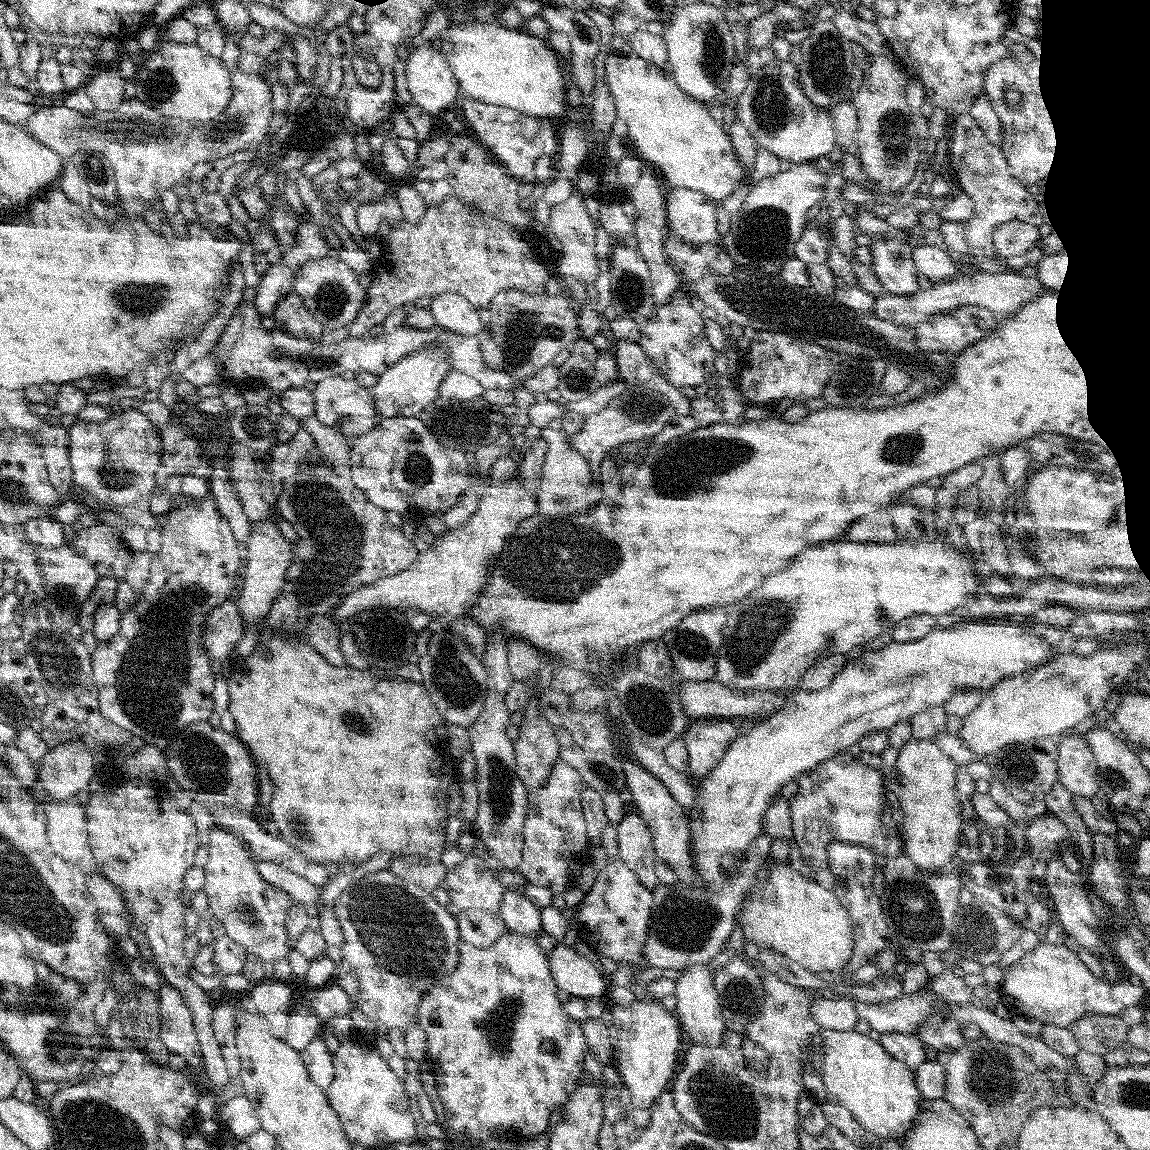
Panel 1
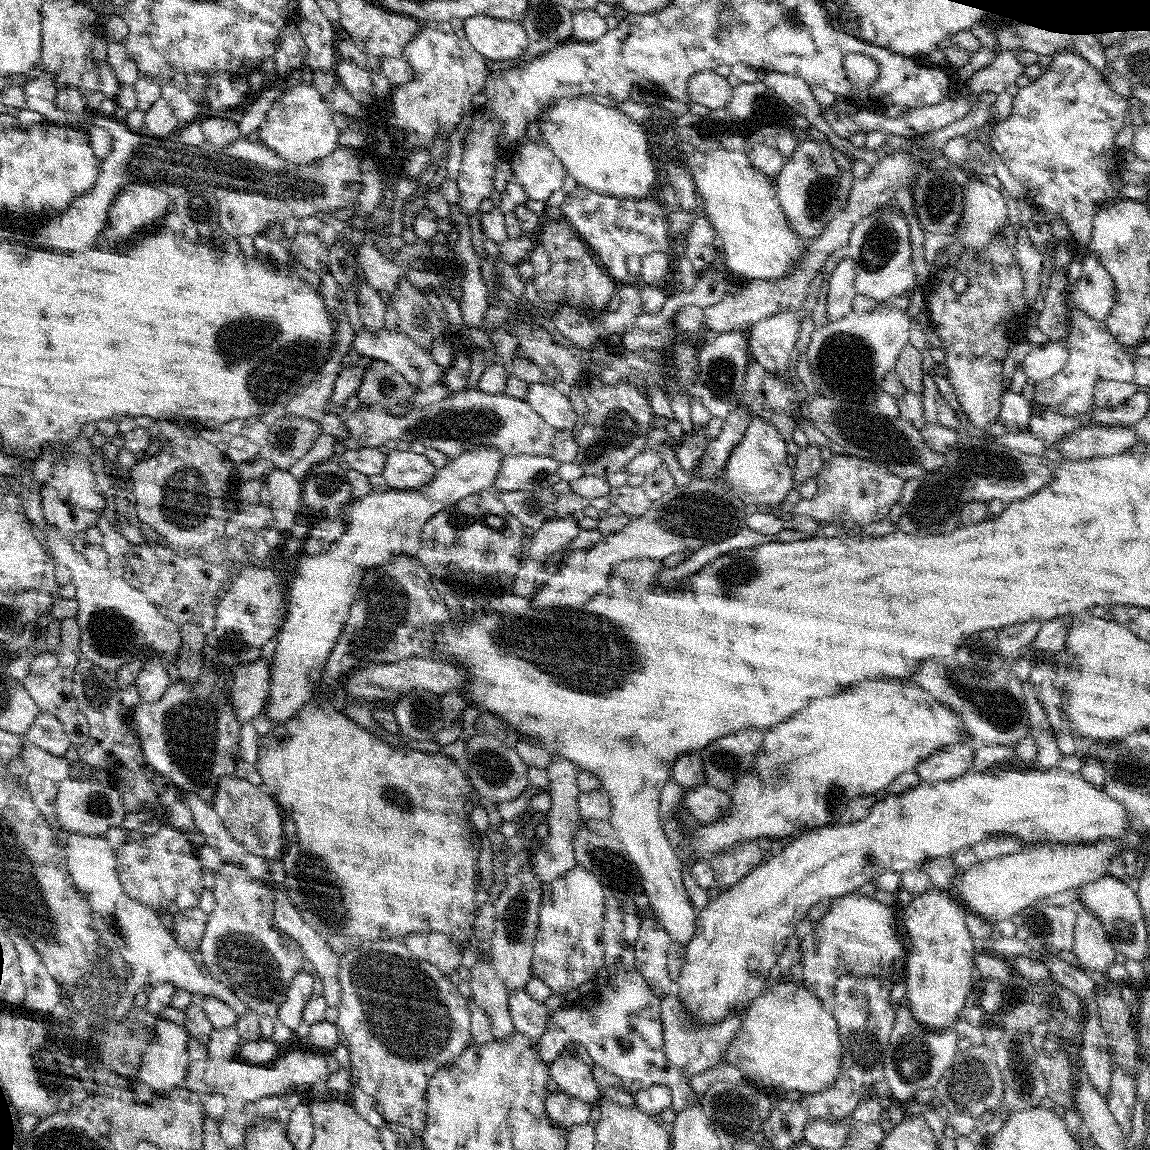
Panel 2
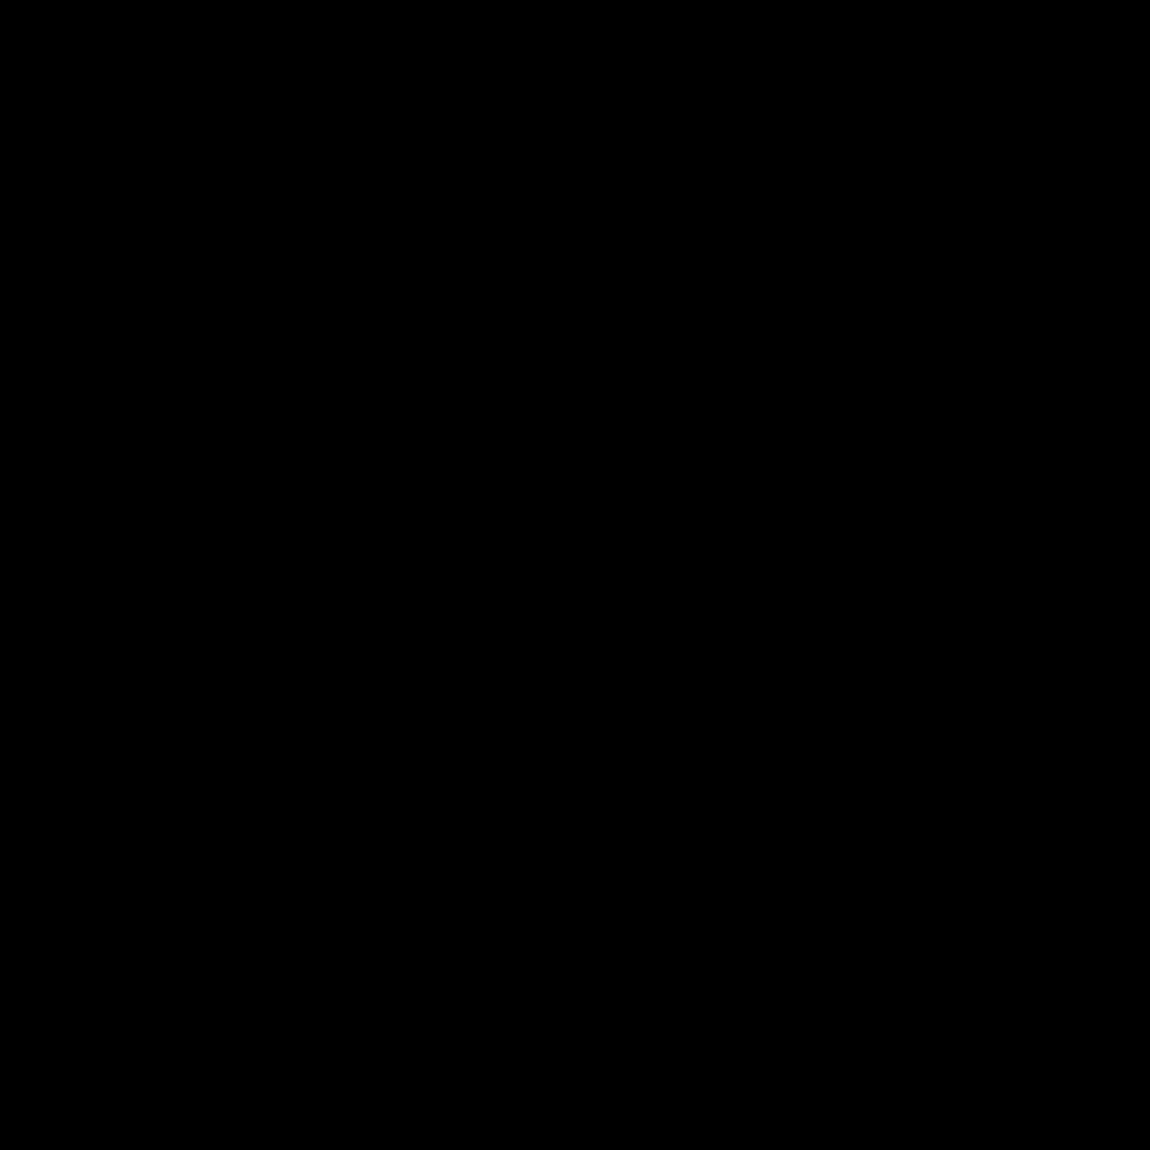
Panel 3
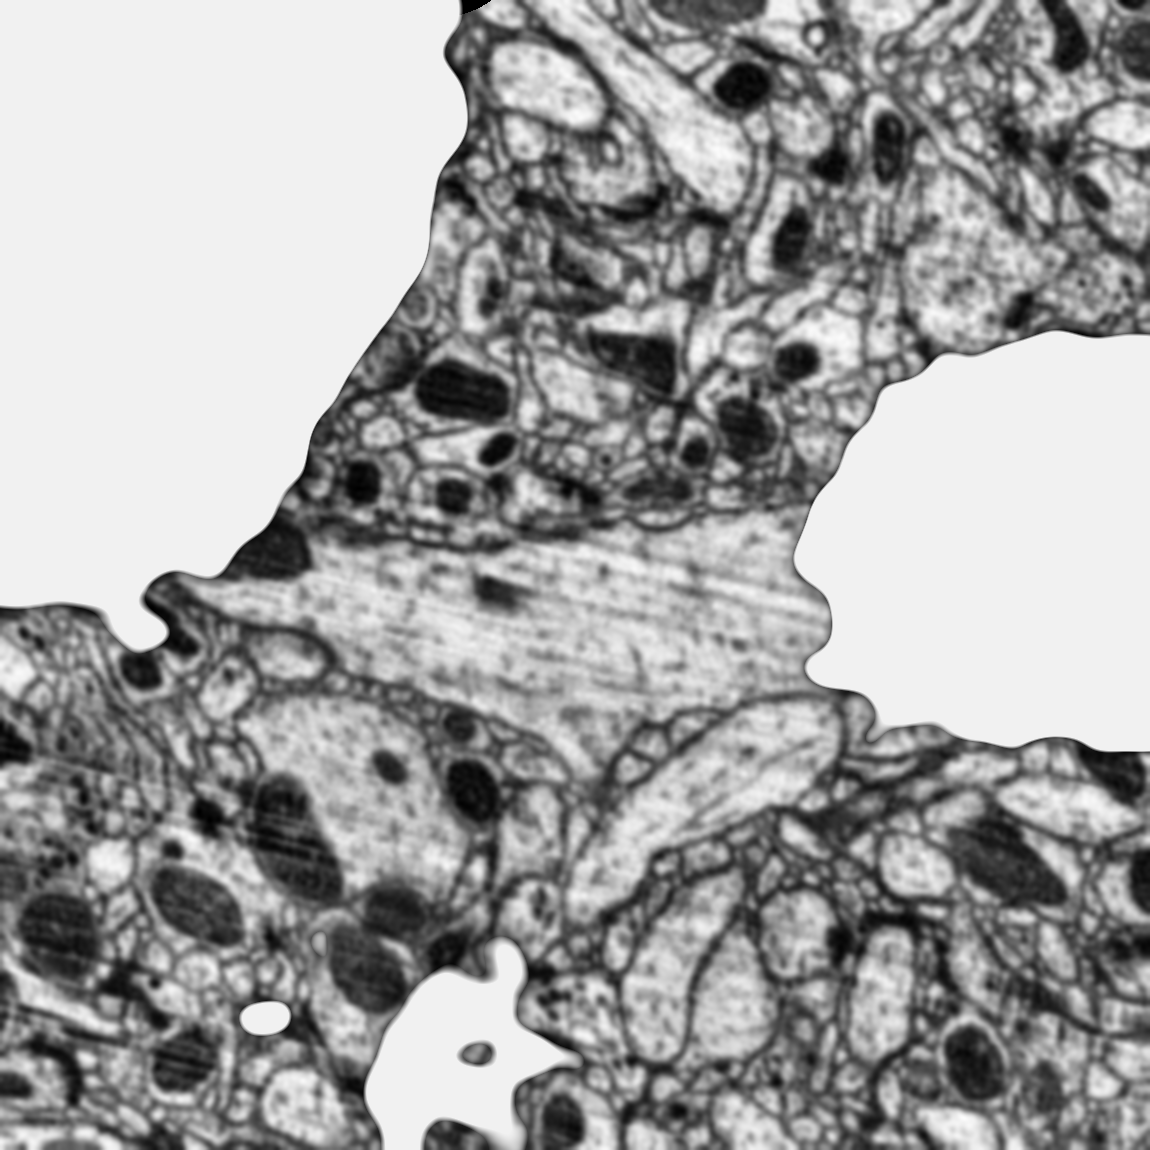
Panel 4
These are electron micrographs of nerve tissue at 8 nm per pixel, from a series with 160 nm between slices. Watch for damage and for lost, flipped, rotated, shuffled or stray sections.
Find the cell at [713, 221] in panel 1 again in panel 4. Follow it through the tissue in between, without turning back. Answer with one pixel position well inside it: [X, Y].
[749, 347]

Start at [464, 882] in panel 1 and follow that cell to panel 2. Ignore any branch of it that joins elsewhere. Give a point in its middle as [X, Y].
[488, 990]

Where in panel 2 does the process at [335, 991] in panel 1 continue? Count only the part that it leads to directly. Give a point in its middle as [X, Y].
[298, 1070]

